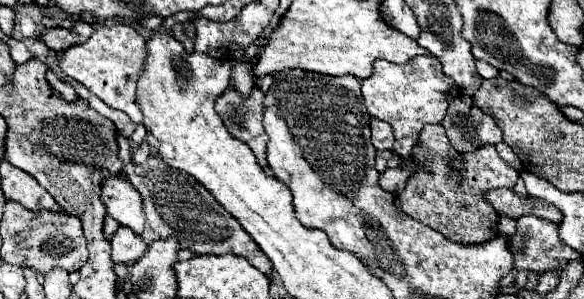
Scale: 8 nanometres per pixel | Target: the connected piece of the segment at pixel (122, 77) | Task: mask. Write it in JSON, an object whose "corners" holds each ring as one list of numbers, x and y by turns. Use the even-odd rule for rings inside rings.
{"corners":[[102,25,92,33,92,37,86,43,74,45,74,47,62,51,62,57,60,57,60,67,66,75,84,83,84,87,88,87,106,105,128,113,128,117,134,123,142,123,142,111,140,111,138,97,136,97,136,85,144,71,144,63,146,63,146,37,128,25]]}

